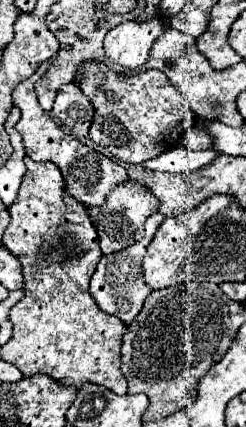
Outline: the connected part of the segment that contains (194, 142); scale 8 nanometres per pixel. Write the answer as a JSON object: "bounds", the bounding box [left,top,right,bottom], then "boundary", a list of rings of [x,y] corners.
{"bounds":[183,118,213,150],"boundary":[[[199,118],[197,122],[195,122],[195,126],[191,126],[185,134],[183,134],[183,146],[185,148],[189,148],[189,150],[207,150],[207,148],[213,148],[213,136],[209,136],[209,132],[207,132],[207,128],[205,128],[205,124],[203,124],[205,120],[203,118]]]}

